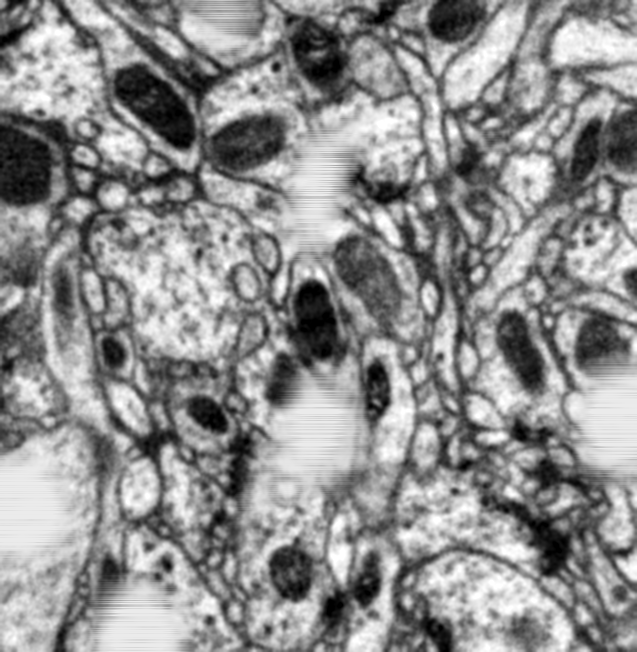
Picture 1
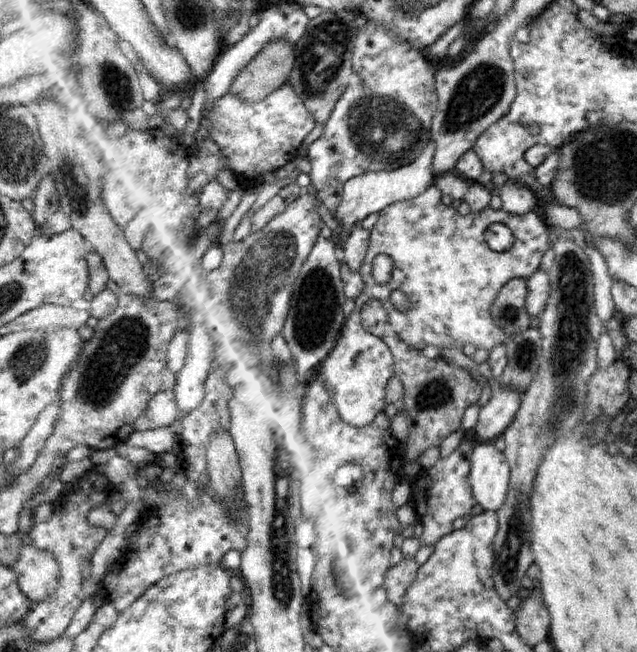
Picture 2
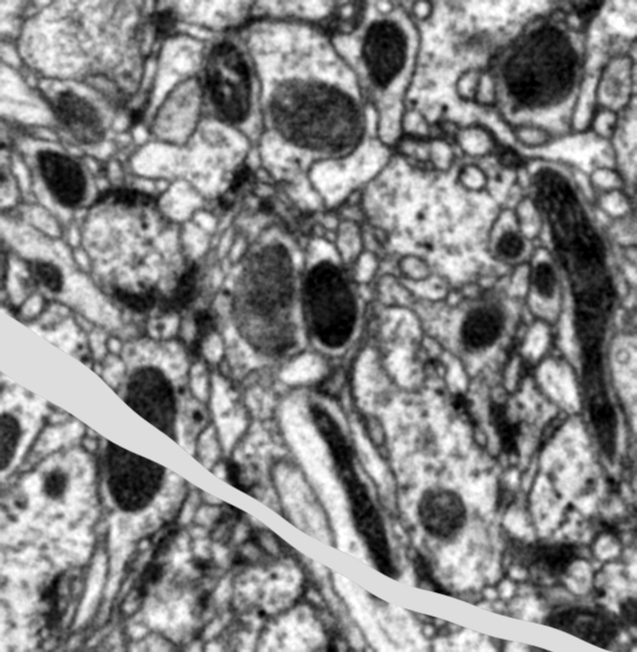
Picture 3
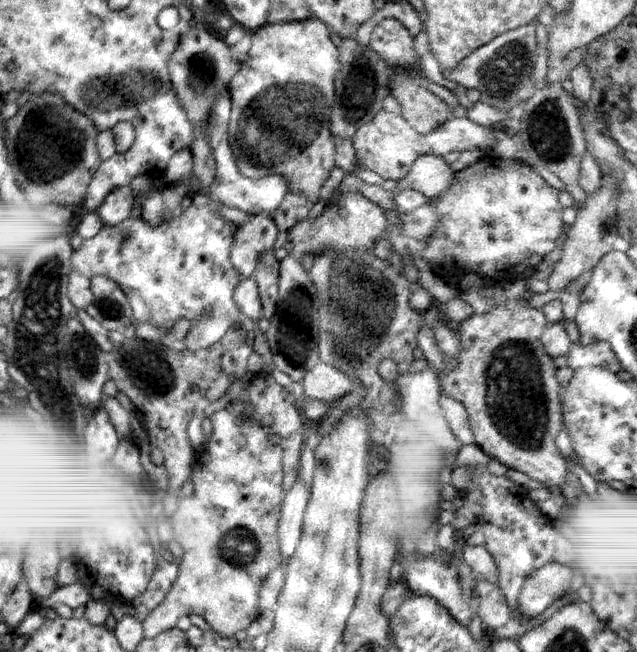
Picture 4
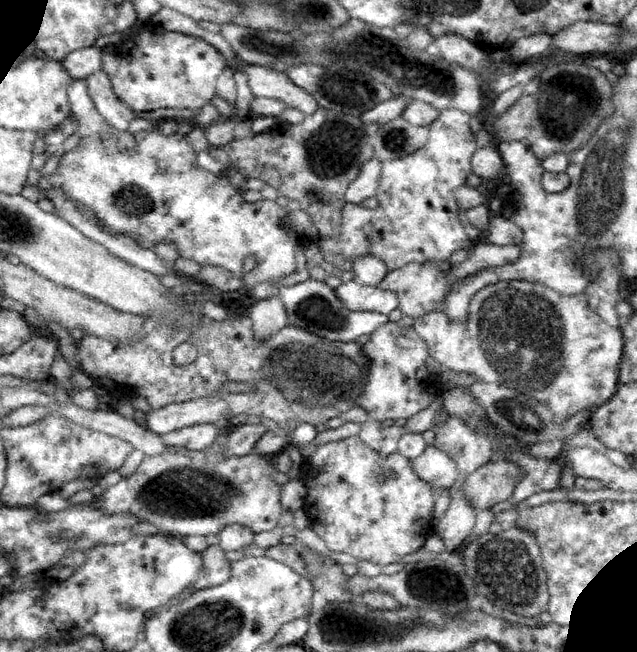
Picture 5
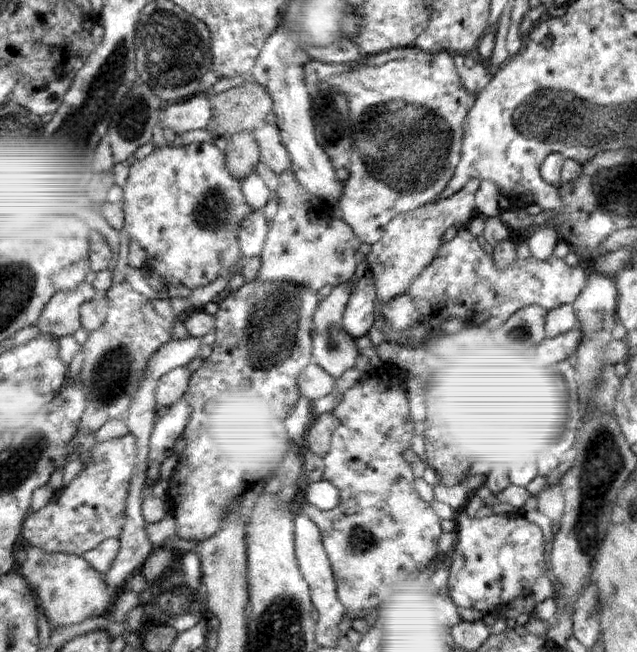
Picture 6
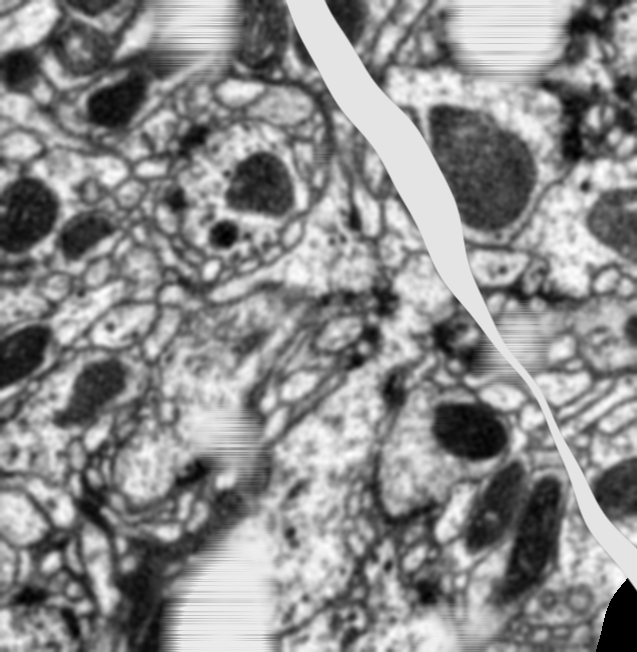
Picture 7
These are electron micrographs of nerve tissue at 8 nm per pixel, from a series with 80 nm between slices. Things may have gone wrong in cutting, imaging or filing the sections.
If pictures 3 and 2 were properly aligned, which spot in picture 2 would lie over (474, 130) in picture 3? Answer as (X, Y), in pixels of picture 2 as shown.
(525, 197)

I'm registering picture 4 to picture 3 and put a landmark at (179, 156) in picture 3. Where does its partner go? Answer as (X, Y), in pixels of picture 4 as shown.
(425, 136)

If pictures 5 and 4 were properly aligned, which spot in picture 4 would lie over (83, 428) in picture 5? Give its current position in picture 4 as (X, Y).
(482, 516)

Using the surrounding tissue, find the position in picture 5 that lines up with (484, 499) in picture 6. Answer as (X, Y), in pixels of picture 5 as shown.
(229, 104)

